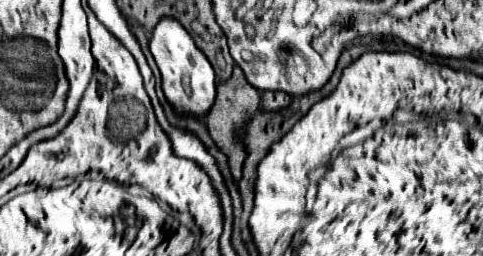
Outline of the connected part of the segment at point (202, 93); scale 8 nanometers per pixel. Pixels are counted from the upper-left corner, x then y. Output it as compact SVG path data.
M163 17L151 33L149 49L157 61L163 77L163 91L169 103L181 113L193 113L203 117L215 101L215 71L205 53L195 45L191 33L171 17Z

